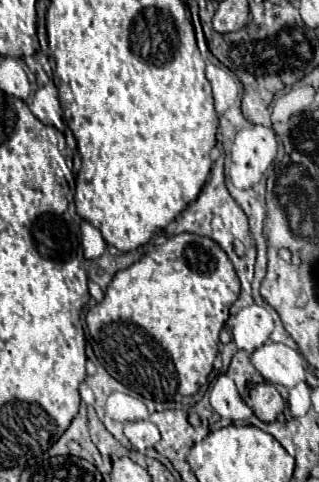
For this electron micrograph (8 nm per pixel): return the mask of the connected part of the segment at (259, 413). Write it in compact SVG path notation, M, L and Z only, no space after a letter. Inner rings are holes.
M263 382L263 384L255 384L249 390L249 400L247 400L249 408L255 412L255 416L263 422L273 422L277 420L277 416L285 410L285 400L281 398L281 394L275 390L273 384Z

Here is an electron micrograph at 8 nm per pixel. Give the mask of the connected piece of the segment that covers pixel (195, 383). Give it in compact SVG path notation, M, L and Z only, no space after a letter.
M189 232L171 236L129 268L119 270L109 282L105 298L87 312L85 322L93 352L105 370L129 390L155 402L179 402L183 396L193 396L207 382L213 360L219 354L219 332L237 296L239 278L225 250L215 240Z

